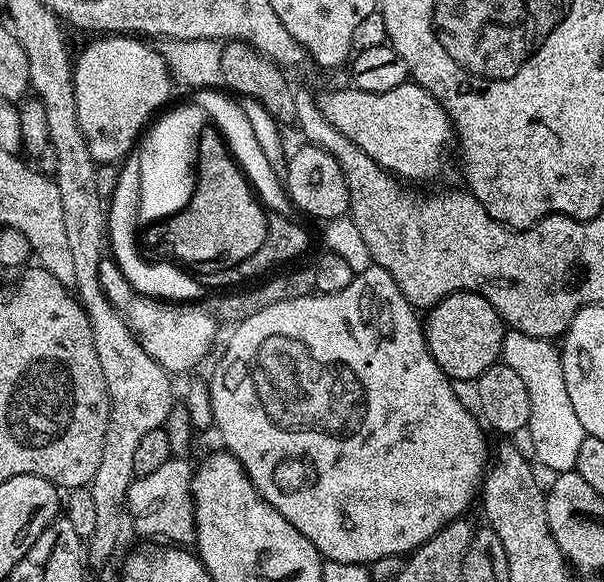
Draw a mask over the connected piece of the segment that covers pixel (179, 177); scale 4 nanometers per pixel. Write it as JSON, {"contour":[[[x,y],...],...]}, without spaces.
{"contour":[[[187,102],[181,108],[166,113],[157,124],[156,122],[157,120],[147,129],[138,148],[141,158],[141,209],[138,210],[136,243],[146,266],[172,268],[192,279],[194,284],[206,282],[211,273],[230,270],[234,265],[192,264],[192,260],[180,260],[180,256],[156,252],[156,248],[148,244],[148,232],[164,228],[168,220],[176,220],[180,212],[188,212],[188,208],[192,208],[192,200],[196,200],[196,188],[200,188],[200,140],[204,140],[204,132],[216,132],[216,140],[224,140],[224,136],[217,121],[213,119],[212,112],[193,102]]]}

